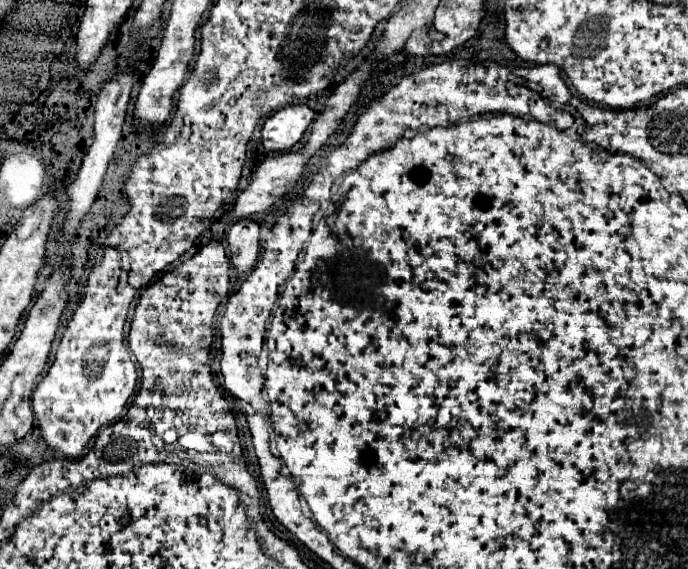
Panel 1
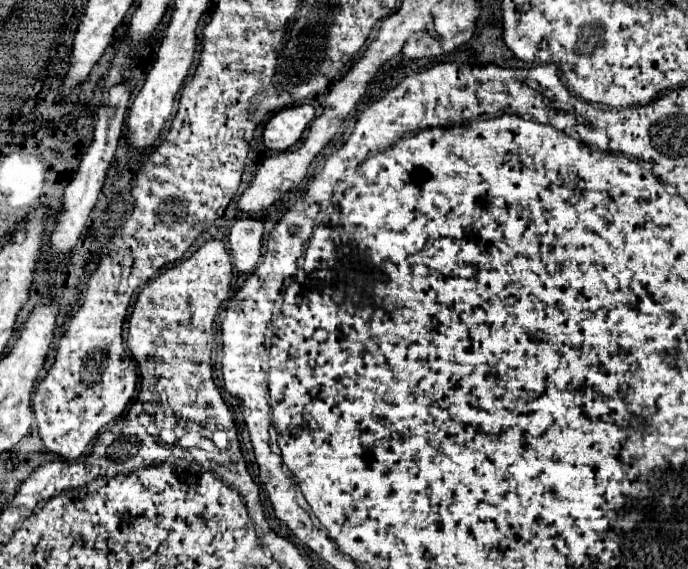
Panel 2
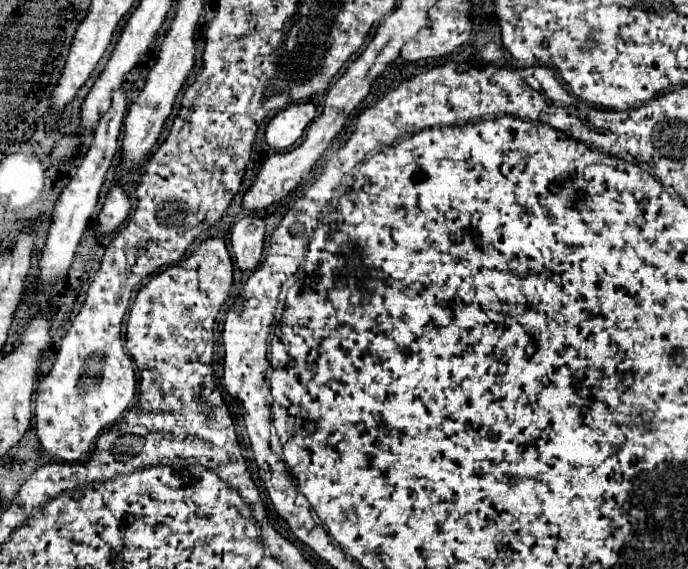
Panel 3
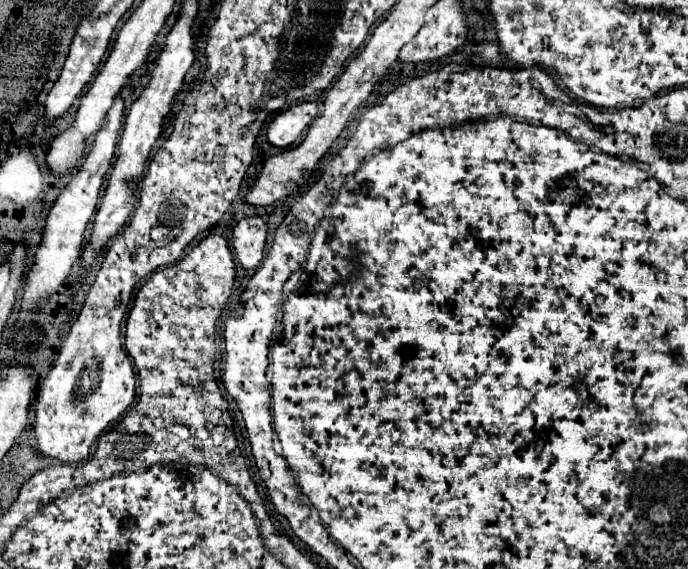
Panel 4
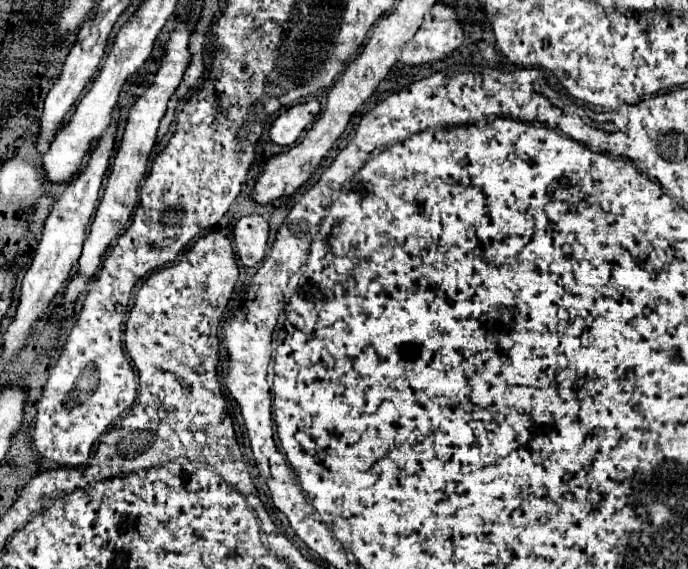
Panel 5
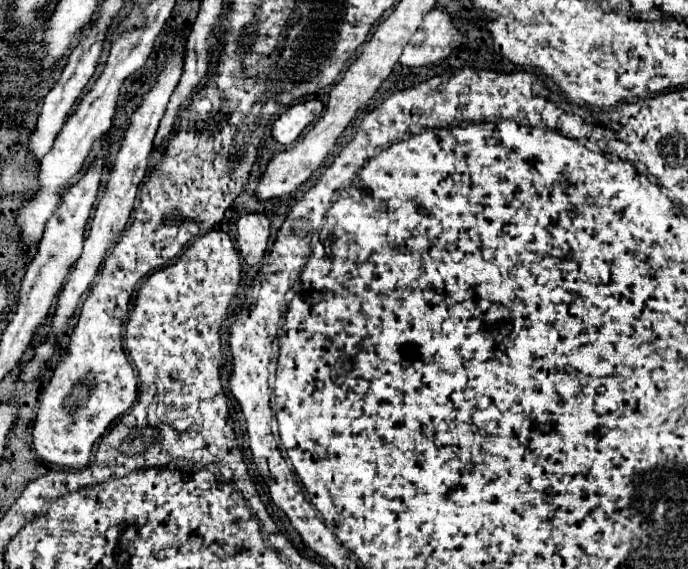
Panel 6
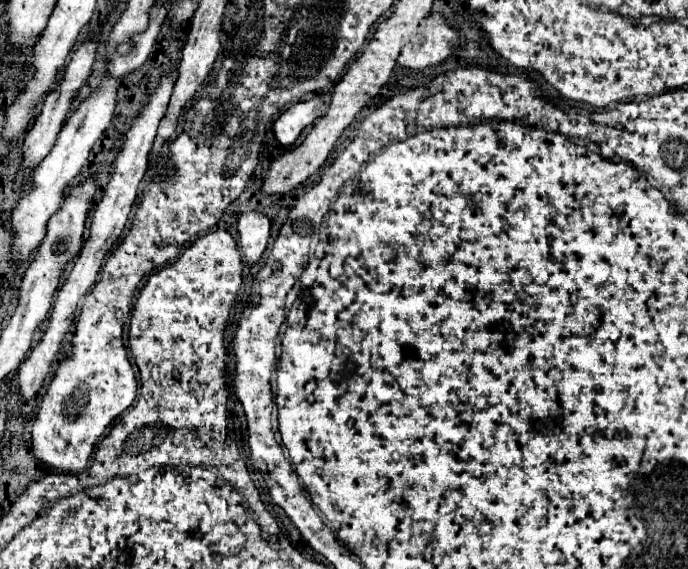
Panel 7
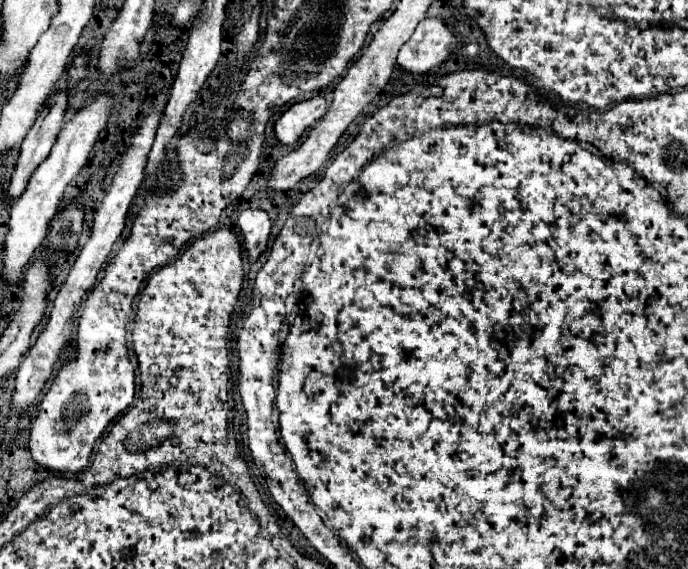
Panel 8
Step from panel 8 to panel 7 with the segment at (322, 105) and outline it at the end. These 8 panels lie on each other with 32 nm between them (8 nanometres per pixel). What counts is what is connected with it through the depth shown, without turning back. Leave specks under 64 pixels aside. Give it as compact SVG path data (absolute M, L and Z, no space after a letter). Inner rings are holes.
M318 96L308 102L298 102L280 114L280 118L272 126L272 132L282 146L290 146L296 142L302 130L310 126L316 118L324 116L324 112L326 112L326 104Z

